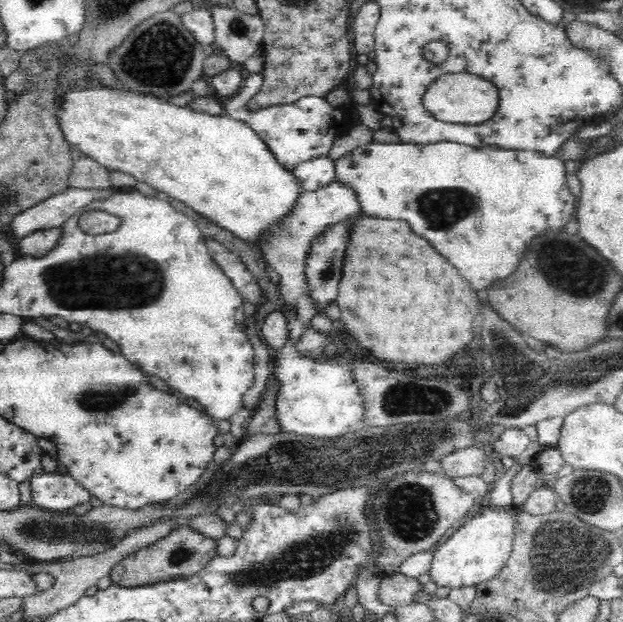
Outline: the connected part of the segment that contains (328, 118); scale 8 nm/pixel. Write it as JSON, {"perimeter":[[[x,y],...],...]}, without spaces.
{"perimeter":[[[262,72],[251,73],[245,79],[242,89],[234,95],[223,108],[223,114],[233,120],[248,124],[268,145],[276,160],[286,169],[294,170],[298,164],[328,156],[334,140],[346,132],[346,108],[338,108],[328,104],[327,100],[318,96],[304,96],[292,104],[276,104],[264,108],[253,108],[251,101],[263,86]]]}

